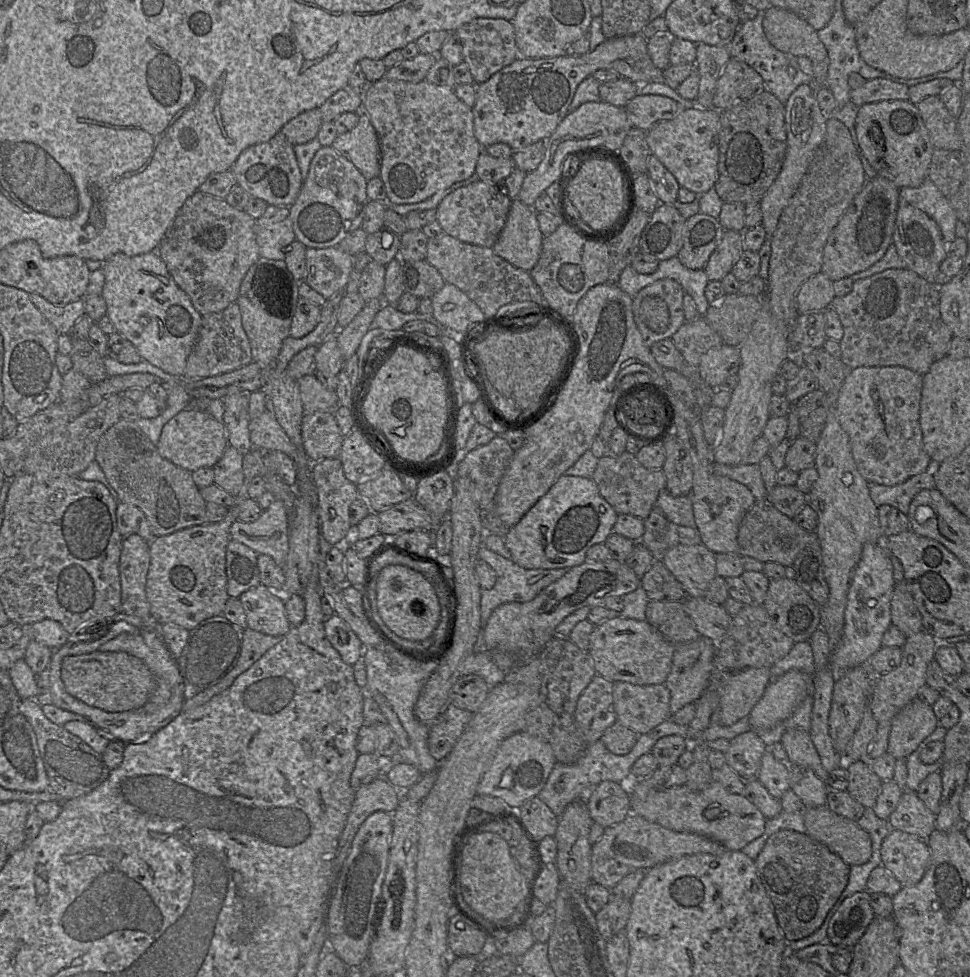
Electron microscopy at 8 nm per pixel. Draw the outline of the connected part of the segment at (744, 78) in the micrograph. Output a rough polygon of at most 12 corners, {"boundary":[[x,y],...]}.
{"boundary":[[731,57],[712,107],[727,110],[762,89],[762,76]]}

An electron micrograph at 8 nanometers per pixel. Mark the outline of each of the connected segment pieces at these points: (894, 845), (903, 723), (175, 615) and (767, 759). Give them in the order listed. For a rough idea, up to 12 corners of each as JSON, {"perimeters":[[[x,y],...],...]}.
{"perimeters":[[[891,829],[881,865],[902,886],[929,863],[926,840]],[[914,699],[892,720],[887,752],[906,759],[939,725]],[[220,522],[150,542],[153,622],[192,630],[229,598],[230,527]],[[768,749],[757,779],[780,799],[791,787],[790,766]]]}

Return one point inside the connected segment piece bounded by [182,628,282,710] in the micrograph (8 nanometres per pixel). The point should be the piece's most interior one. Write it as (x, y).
(254, 643)

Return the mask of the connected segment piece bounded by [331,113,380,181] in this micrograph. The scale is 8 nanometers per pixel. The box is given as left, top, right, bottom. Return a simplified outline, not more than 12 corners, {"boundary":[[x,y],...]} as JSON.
{"boundary":[[368,115],[331,146],[367,181],[380,177],[380,142]]}

